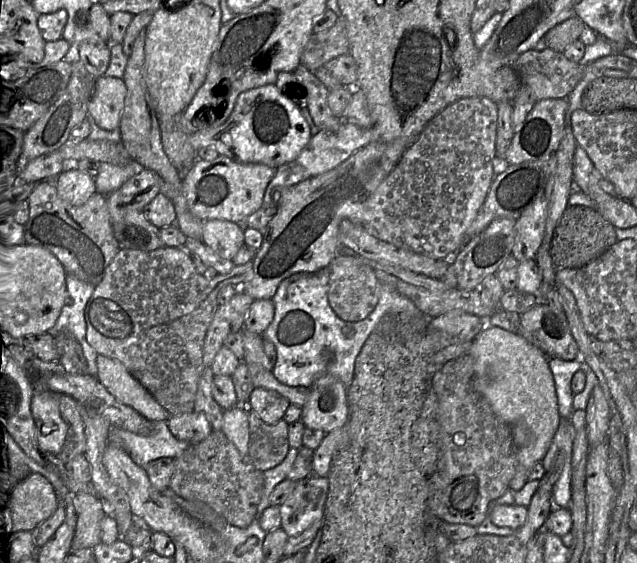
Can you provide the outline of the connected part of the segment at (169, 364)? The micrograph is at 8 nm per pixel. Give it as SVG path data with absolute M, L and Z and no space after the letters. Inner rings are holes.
M161 247L151 251L120 249L85 307L86 340L98 354L121 362L168 412L169 416L193 411L200 375L204 369L204 337L216 309L219 290L228 284L240 287L252 277L253 260L235 265L227 274L206 278L196 271L183 248Z

